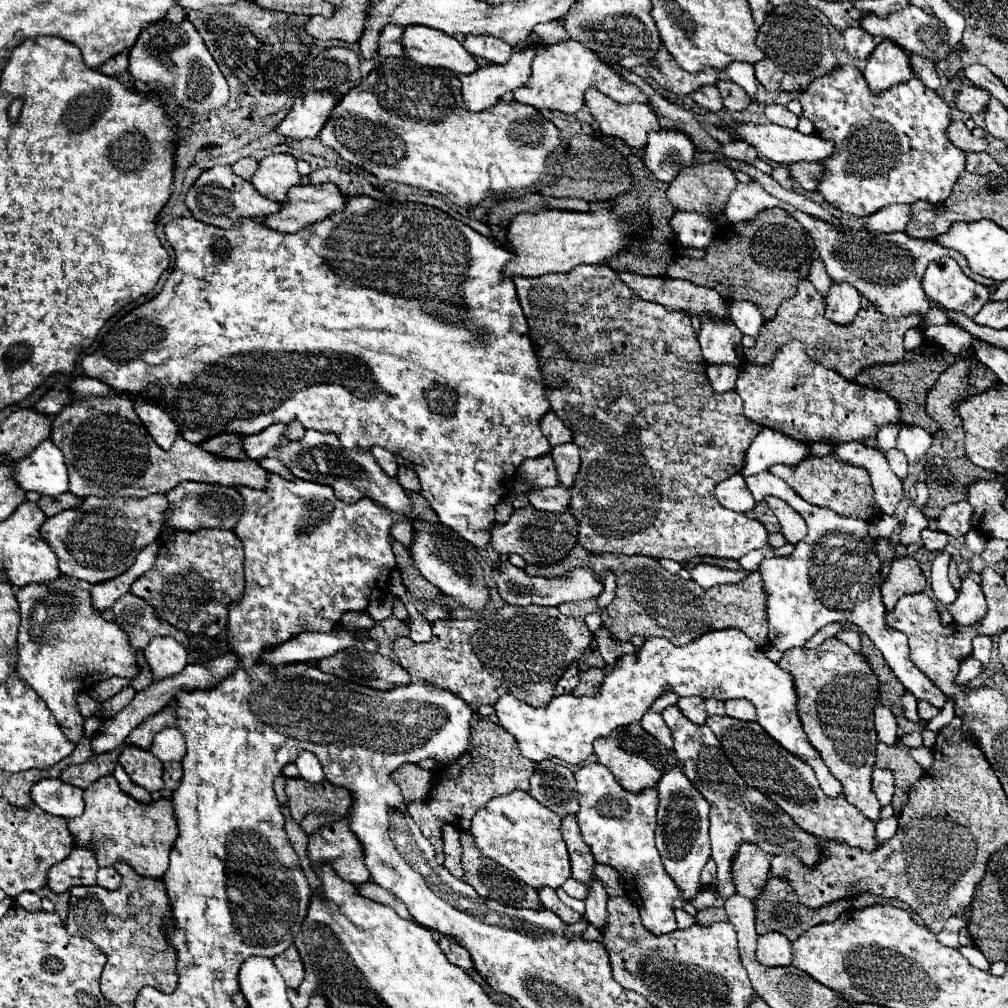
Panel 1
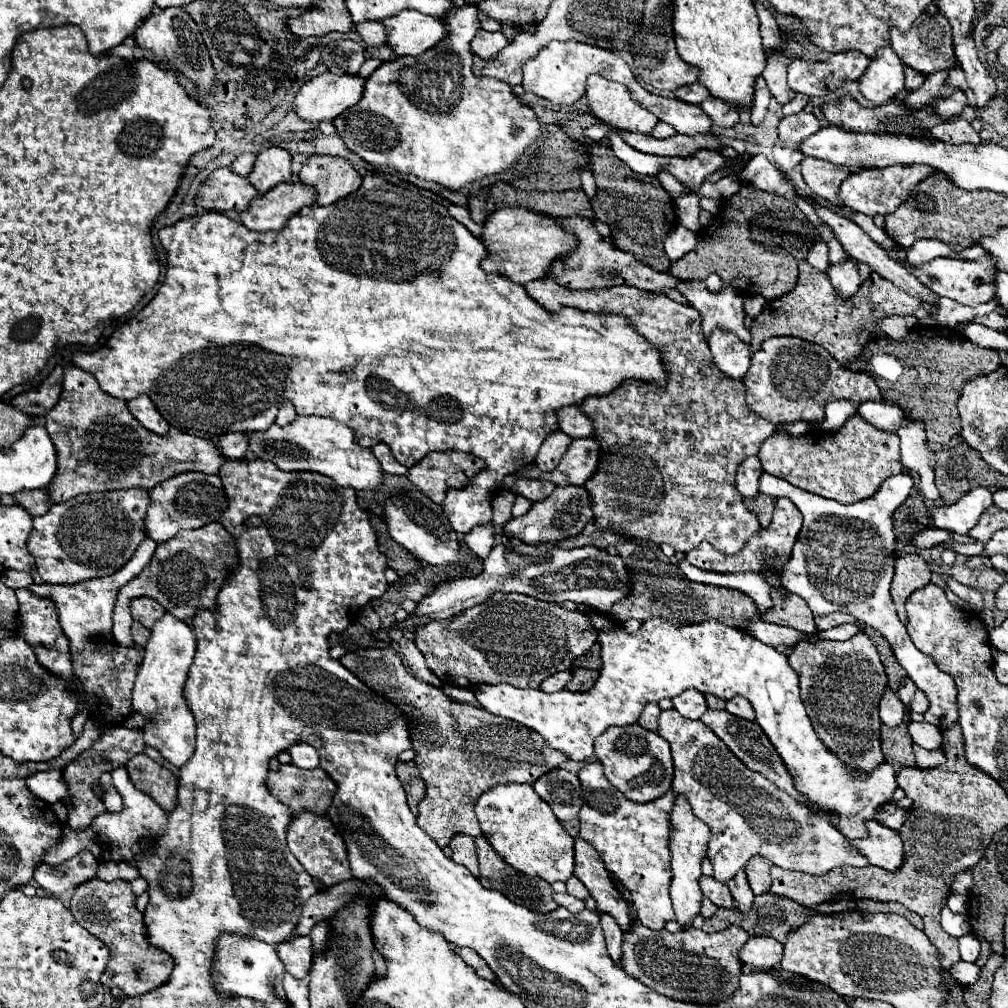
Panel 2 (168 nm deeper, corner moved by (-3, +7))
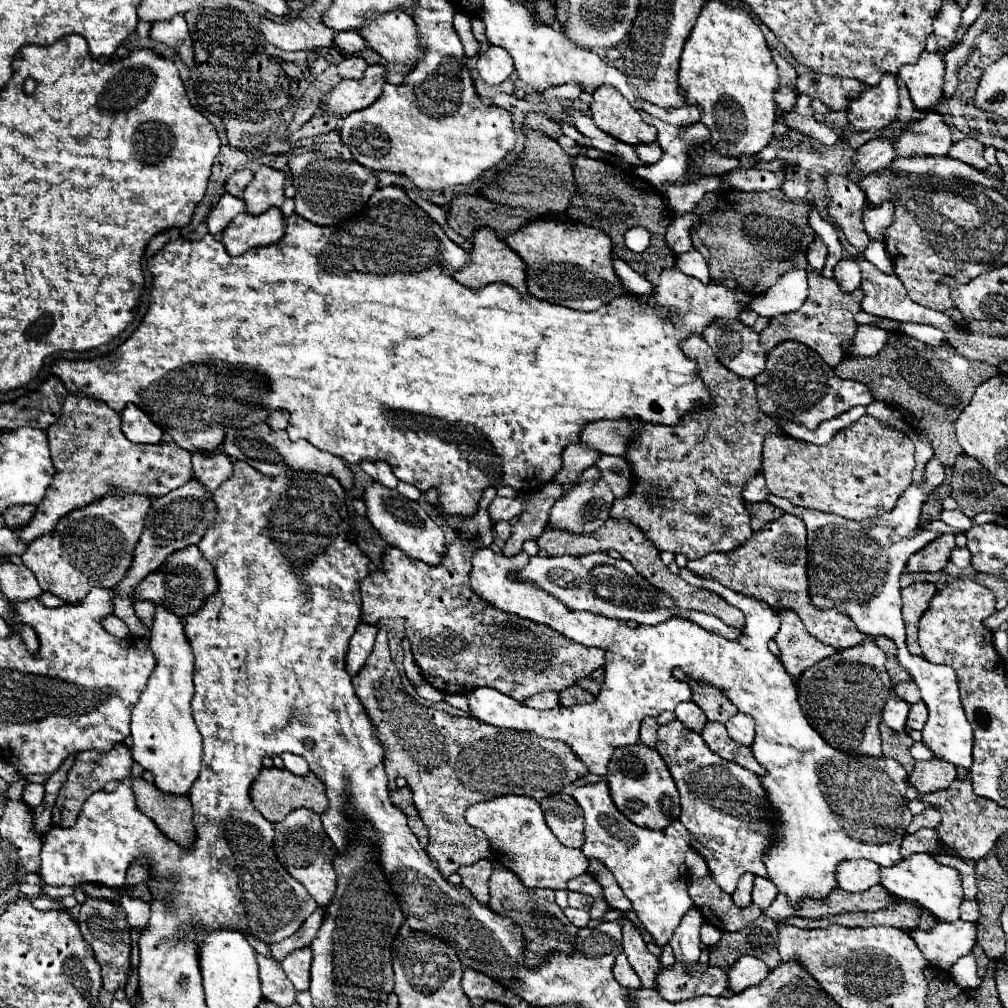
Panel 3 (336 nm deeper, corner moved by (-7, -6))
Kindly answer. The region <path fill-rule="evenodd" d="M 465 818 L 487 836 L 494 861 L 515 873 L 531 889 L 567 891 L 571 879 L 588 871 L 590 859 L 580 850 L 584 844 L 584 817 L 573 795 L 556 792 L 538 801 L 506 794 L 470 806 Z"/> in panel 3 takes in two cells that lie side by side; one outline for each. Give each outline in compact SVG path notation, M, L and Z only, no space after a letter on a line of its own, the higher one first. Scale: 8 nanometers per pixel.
M556 792L540 801L547 826L560 844L580 849L584 844L584 817L573 795Z
M506 794L505 796L470 806L465 811L465 818L467 823L481 830L487 836L494 861L499 862L499 864L515 873L521 882L525 886L531 887L531 889L567 891L567 883L571 879L578 878L578 876L582 876L588 871L590 859L587 859L580 849L567 848L559 843L555 834L546 824L540 801L538 800L528 796Z

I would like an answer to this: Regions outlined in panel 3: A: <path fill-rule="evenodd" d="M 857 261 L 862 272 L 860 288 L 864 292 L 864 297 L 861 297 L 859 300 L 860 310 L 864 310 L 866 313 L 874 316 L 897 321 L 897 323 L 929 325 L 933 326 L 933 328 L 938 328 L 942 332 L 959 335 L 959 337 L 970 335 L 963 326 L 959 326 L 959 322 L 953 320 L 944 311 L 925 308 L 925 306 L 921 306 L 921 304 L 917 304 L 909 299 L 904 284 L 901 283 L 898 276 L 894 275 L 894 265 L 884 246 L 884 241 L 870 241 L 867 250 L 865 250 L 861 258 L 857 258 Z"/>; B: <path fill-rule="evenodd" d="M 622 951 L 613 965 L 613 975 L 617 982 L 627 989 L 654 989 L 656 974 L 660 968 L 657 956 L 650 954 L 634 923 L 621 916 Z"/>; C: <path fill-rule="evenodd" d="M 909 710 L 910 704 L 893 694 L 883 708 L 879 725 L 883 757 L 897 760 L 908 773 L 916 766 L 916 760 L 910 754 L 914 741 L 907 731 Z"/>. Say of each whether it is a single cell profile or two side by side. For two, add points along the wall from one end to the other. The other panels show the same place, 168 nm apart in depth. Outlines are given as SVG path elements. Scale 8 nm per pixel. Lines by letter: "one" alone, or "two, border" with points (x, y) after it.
A: two, border (861, 258), (863, 257), (870, 261), (885, 273), (893, 275)
B: two, border (622, 951), (631, 968), (642, 986)
C: two, border (881, 721), (884, 721), (895, 731), (906, 730)

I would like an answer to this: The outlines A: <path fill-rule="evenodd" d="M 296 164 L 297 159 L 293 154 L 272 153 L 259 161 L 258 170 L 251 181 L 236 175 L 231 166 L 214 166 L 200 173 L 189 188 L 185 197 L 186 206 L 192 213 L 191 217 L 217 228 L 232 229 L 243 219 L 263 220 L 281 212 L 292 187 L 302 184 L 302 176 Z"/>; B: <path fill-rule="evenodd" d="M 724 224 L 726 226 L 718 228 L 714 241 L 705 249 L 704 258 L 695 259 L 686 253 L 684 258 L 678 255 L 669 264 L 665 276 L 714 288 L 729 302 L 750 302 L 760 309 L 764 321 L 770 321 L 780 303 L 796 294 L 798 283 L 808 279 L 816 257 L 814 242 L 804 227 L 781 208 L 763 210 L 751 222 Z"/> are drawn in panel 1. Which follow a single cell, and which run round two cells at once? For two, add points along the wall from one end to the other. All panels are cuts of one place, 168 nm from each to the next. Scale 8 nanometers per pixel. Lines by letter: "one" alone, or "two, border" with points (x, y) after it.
A: two, border (251, 180), (251, 183), (263, 195), (282, 203)
B: one

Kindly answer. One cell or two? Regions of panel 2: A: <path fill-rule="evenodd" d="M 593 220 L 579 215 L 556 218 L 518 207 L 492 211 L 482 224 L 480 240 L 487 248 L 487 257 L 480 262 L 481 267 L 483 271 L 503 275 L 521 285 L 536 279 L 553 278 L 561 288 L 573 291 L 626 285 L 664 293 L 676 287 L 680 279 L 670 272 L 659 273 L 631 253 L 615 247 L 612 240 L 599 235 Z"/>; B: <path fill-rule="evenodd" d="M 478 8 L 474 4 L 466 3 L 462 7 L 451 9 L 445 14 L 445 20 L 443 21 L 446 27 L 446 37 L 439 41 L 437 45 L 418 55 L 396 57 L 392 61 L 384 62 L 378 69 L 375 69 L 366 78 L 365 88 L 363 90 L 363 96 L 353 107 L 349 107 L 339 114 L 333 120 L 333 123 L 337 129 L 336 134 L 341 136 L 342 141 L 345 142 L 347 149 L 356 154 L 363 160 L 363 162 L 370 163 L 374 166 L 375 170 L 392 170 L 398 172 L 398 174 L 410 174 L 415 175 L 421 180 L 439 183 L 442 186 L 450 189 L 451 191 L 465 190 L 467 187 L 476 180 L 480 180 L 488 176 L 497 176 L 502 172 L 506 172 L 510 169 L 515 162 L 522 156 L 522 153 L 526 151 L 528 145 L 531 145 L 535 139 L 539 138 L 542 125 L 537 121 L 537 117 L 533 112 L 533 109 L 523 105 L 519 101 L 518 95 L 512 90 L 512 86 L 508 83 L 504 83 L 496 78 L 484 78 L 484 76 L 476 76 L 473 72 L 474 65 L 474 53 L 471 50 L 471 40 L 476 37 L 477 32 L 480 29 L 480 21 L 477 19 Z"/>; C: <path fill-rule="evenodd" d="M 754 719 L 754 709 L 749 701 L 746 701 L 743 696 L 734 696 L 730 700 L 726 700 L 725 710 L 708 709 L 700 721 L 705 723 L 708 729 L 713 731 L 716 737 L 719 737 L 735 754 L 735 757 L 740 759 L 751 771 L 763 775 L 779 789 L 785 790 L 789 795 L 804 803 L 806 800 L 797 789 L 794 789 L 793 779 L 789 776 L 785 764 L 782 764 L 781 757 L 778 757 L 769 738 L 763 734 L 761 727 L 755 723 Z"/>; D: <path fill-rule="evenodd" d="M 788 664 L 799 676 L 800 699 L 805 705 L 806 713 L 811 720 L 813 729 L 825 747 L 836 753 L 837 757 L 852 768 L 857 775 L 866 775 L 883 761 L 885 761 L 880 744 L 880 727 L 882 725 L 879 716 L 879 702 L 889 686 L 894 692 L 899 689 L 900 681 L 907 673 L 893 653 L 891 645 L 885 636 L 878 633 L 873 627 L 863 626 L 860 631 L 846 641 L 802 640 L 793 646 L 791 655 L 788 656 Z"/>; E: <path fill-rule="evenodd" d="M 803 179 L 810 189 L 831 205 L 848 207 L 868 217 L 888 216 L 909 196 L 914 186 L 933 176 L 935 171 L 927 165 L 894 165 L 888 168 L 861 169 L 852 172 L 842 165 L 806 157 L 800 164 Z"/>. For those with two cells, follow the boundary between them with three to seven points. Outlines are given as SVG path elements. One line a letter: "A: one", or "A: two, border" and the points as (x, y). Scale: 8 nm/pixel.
A: two, border (558, 218), (558, 225), (572, 235), (575, 247), (554, 260), (545, 271), (545, 277)
B: one
C: two, border (725, 710), (741, 719), (753, 720)
D: two, border (861, 628), (876, 648), (887, 677), (888, 685)
E: two, border (851, 171), (837, 191), (837, 195), (843, 205)

